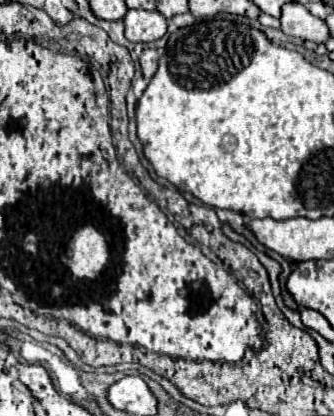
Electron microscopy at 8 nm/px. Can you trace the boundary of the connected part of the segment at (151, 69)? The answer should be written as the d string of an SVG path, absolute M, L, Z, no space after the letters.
M145 48L143 54L139 56L139 64L147 80L151 80L151 76L157 72L157 62L159 62L159 54L155 48Z

